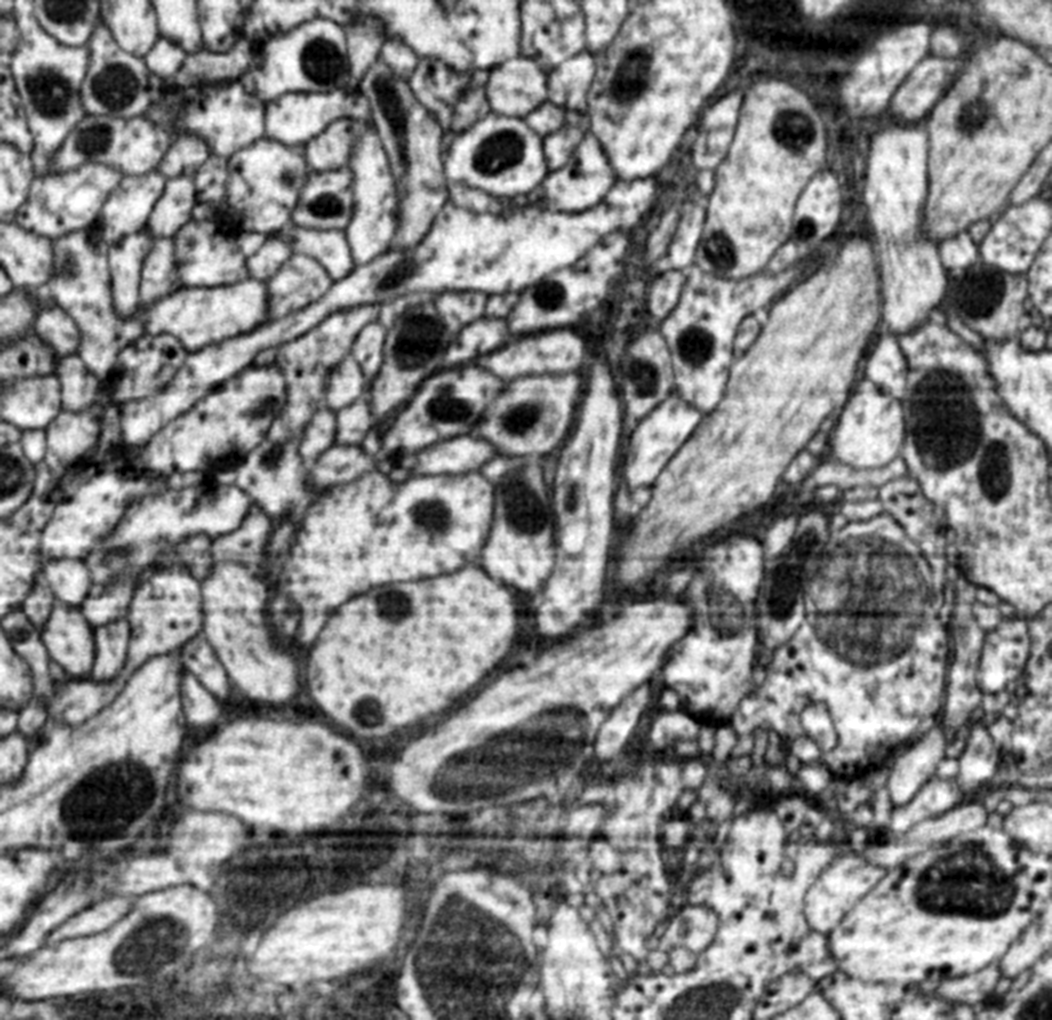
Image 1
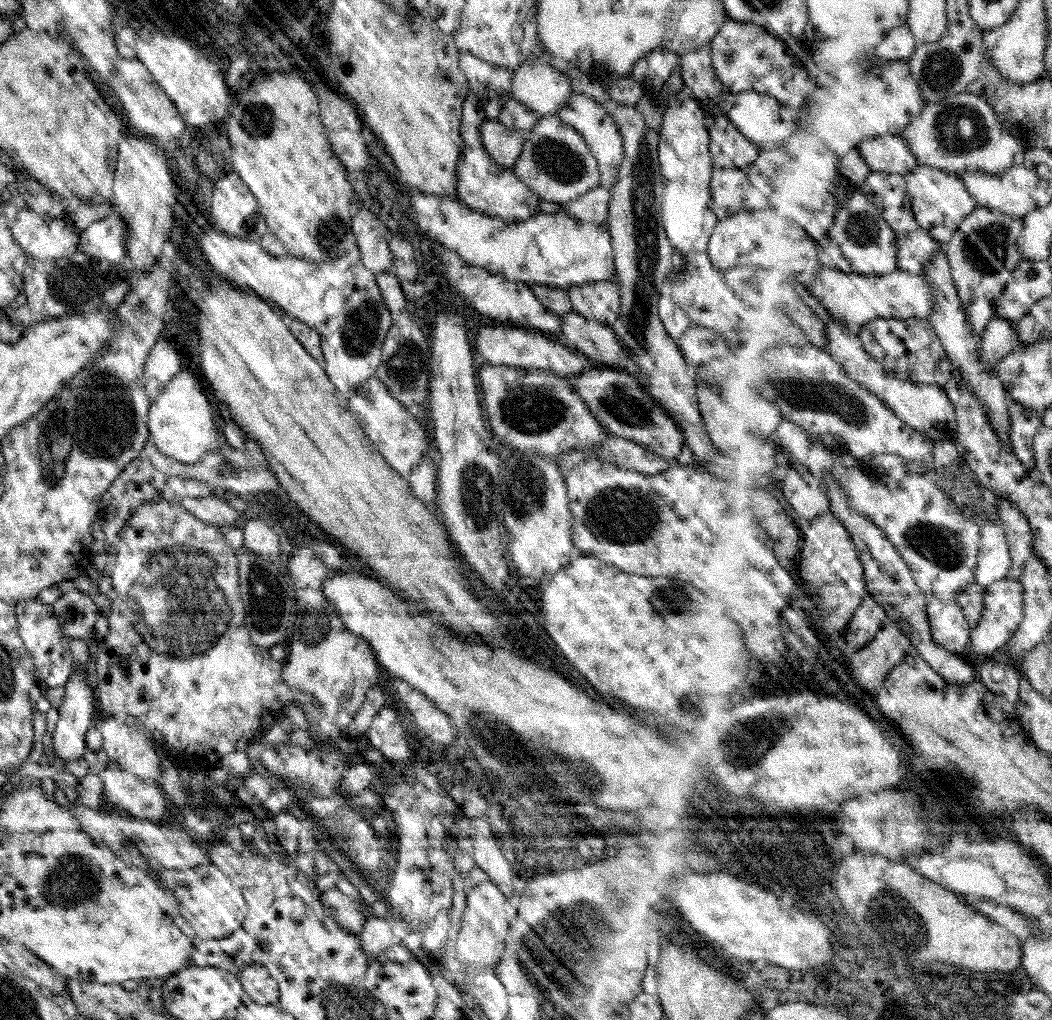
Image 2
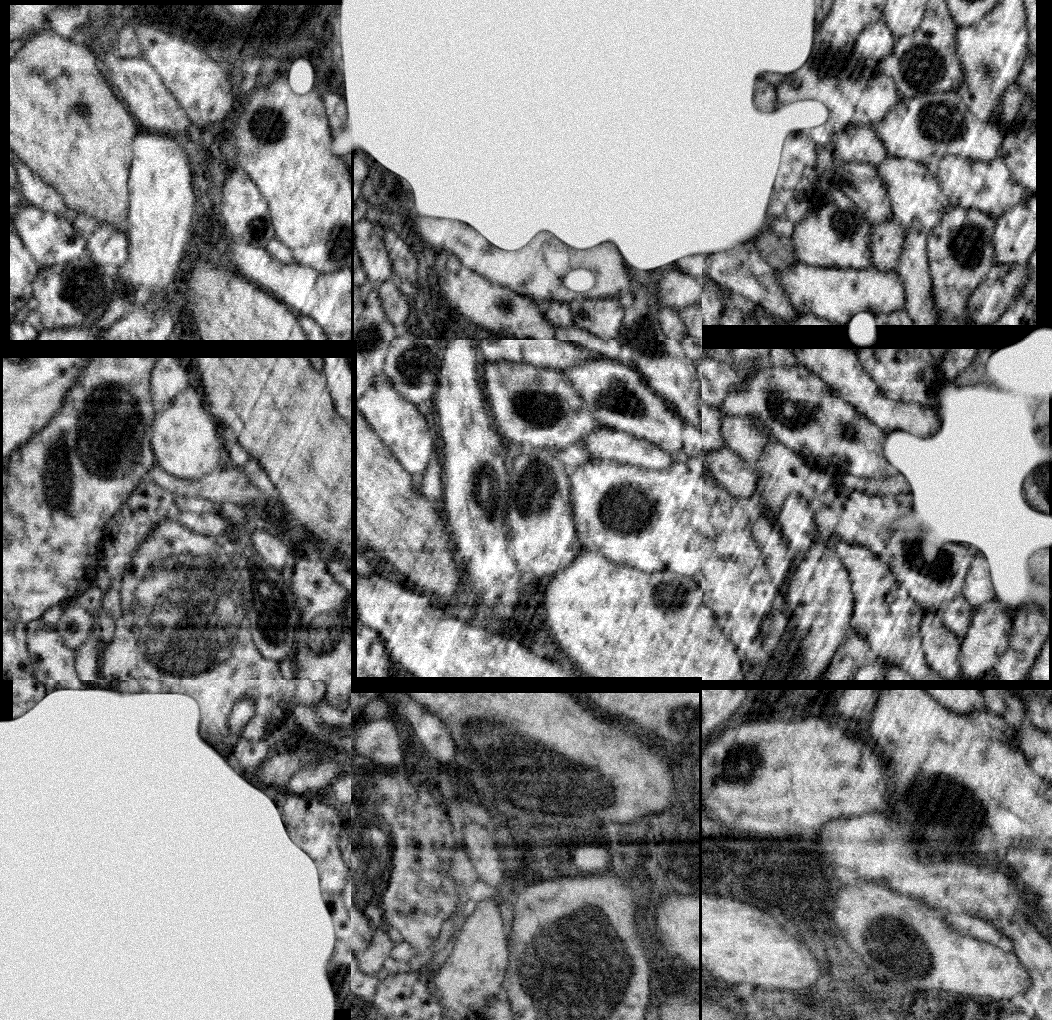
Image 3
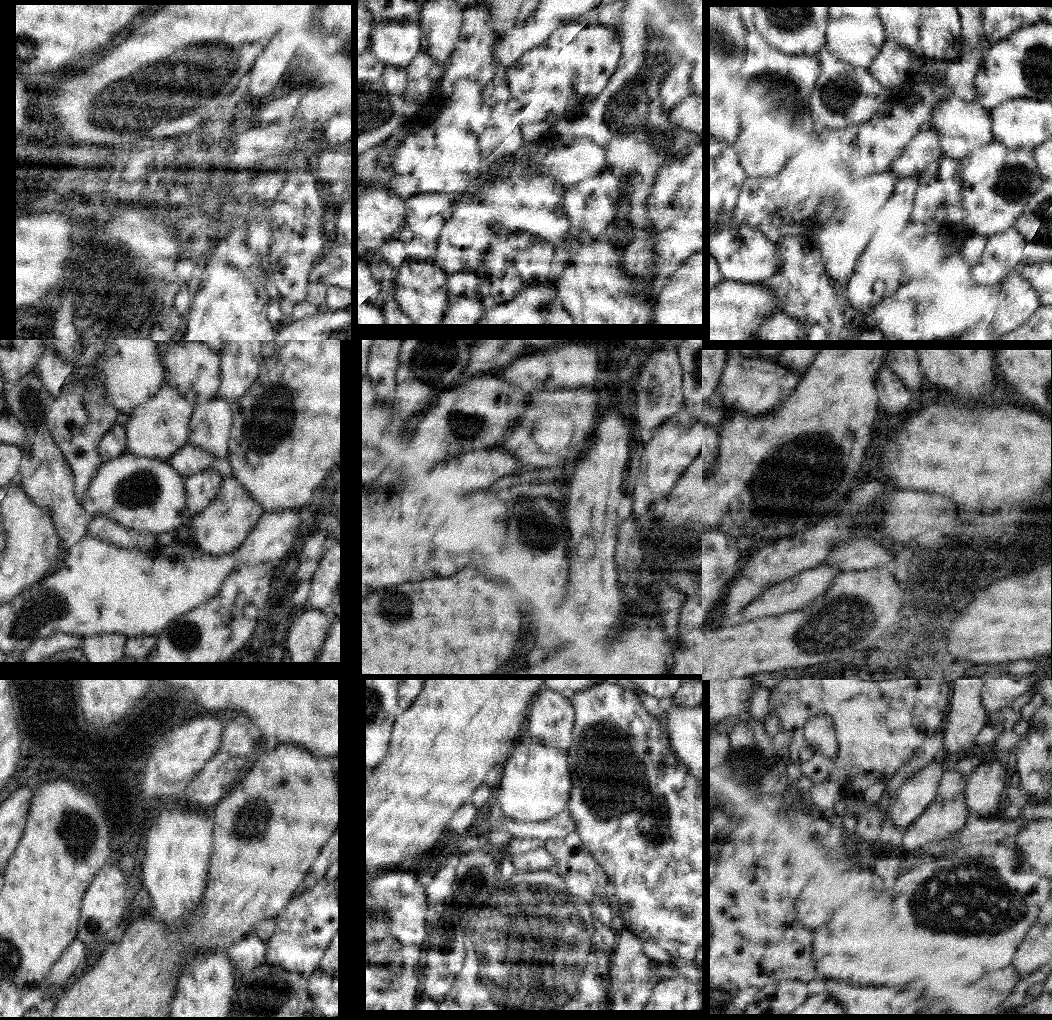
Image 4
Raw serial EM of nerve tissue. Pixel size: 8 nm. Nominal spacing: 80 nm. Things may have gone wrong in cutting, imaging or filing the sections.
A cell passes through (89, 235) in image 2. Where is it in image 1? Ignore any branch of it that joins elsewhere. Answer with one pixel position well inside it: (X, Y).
(958, 253)

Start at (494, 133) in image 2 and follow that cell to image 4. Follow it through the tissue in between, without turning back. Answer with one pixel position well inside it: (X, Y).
(200, 488)

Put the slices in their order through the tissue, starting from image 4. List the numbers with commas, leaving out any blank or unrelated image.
4, 1, 3, 2

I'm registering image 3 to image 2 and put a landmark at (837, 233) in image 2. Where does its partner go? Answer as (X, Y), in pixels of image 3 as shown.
(819, 224)

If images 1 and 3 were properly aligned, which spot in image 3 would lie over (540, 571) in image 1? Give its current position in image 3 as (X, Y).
(517, 567)

